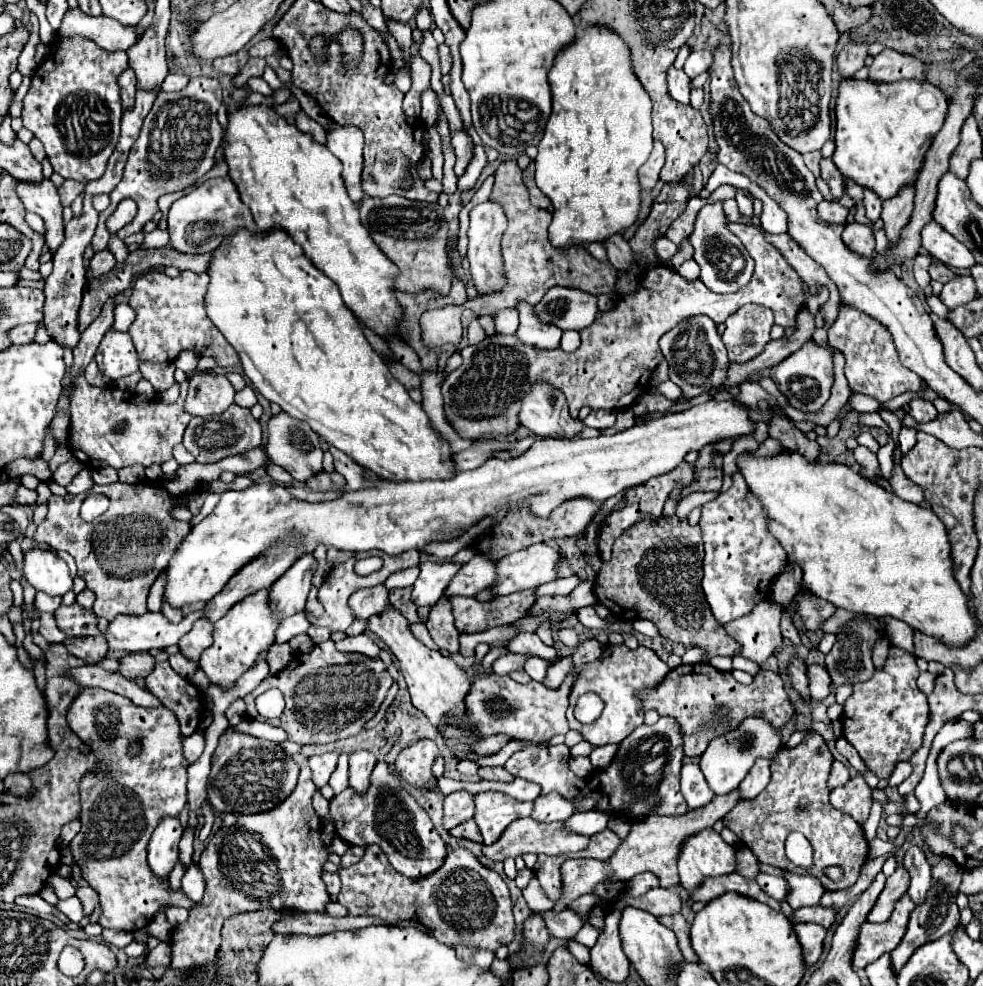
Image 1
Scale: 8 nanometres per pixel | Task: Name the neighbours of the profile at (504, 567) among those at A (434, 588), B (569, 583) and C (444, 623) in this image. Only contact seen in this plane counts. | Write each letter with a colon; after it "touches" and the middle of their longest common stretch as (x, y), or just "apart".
A: apart
B: touches (554, 580)
C: apart

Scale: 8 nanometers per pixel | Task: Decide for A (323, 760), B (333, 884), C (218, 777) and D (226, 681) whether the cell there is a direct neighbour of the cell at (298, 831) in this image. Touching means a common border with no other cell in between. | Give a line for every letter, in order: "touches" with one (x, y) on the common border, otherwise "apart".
A: touches (312, 775)
B: touches (325, 886)
C: touches (278, 804)
D: apart

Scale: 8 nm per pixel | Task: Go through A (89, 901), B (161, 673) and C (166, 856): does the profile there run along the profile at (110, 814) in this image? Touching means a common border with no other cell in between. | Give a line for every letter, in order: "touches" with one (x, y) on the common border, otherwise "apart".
A: touches (95, 893)
B: touches (175, 716)
C: touches (148, 844)

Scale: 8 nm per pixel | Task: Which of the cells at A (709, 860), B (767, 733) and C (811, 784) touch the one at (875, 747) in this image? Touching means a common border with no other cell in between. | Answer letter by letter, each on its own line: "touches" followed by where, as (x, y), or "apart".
A: apart
B: apart
C: apart

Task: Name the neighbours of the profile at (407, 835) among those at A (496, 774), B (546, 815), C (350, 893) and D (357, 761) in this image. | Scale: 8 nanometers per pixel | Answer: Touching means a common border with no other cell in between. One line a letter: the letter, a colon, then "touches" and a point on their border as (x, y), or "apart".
A: apart
B: apart
C: touches (401, 873)
D: touches (369, 781)

